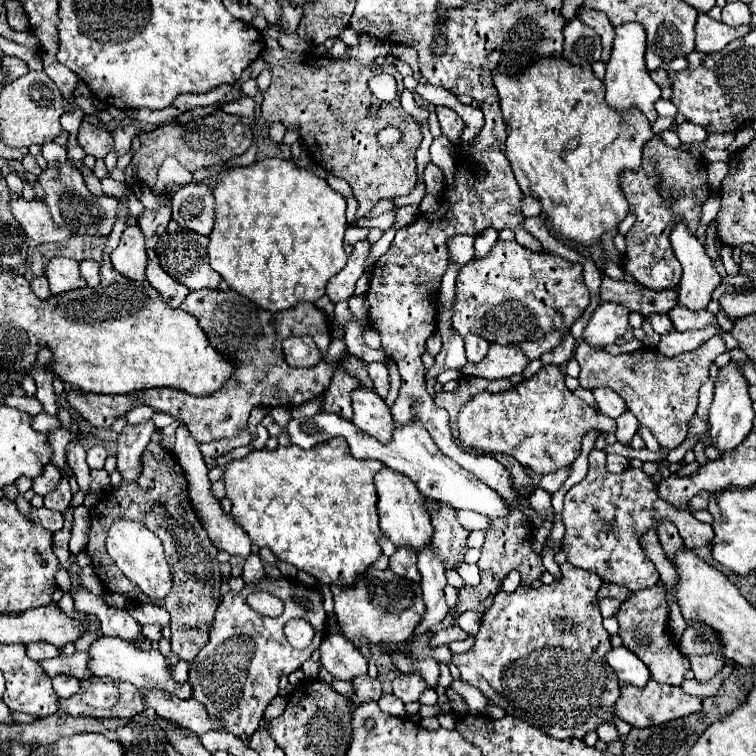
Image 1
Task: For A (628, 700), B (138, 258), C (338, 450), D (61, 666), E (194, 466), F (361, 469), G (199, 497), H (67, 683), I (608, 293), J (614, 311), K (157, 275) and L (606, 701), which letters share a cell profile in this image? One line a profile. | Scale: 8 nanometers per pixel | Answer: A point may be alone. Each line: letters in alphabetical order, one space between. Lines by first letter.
A
B
C F
D
E G
H
I
J
K
L

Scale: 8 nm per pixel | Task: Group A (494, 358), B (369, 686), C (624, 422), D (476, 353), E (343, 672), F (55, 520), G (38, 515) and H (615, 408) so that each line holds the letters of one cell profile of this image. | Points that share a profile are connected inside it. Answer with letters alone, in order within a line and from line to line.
A
B
C
D
E
F G
H

